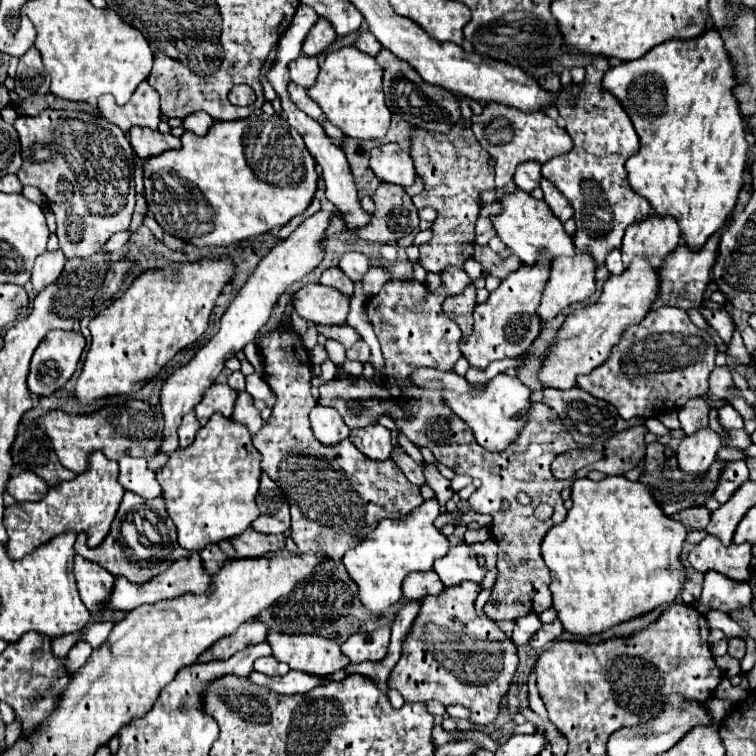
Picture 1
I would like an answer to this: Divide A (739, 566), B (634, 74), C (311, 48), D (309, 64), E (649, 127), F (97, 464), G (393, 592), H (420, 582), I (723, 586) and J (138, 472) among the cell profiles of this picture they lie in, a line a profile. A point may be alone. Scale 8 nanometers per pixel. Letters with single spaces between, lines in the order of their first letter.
A
B E
C
D
F
G
H
I
J

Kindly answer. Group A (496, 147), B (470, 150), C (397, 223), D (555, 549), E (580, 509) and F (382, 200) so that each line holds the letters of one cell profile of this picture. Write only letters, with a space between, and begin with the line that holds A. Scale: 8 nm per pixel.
A
B
C F
D E

